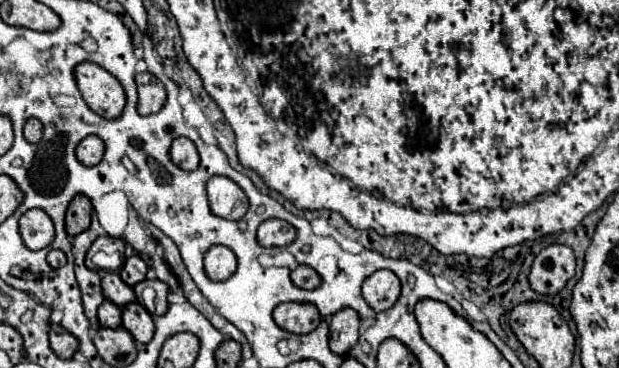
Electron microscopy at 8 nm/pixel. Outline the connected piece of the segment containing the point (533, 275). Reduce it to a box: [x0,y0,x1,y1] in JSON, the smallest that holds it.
[530,245,576,295]

